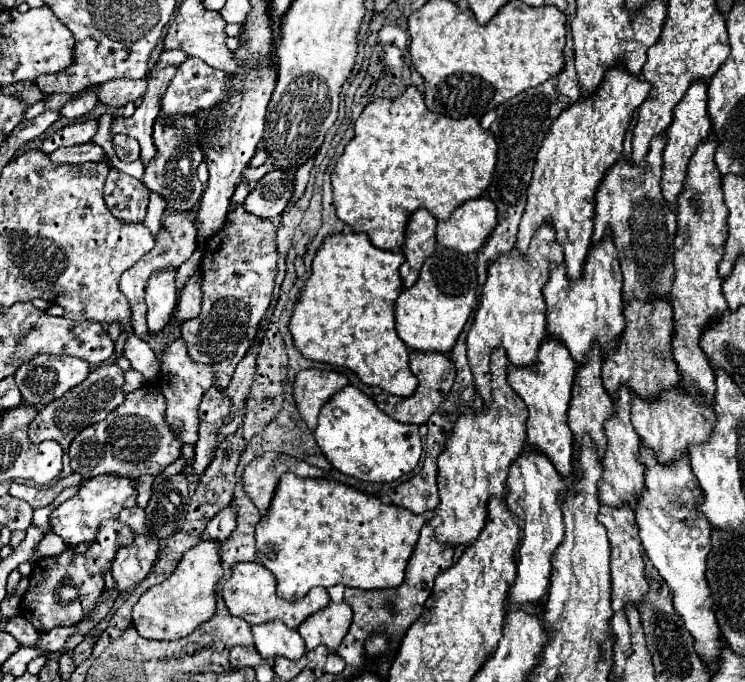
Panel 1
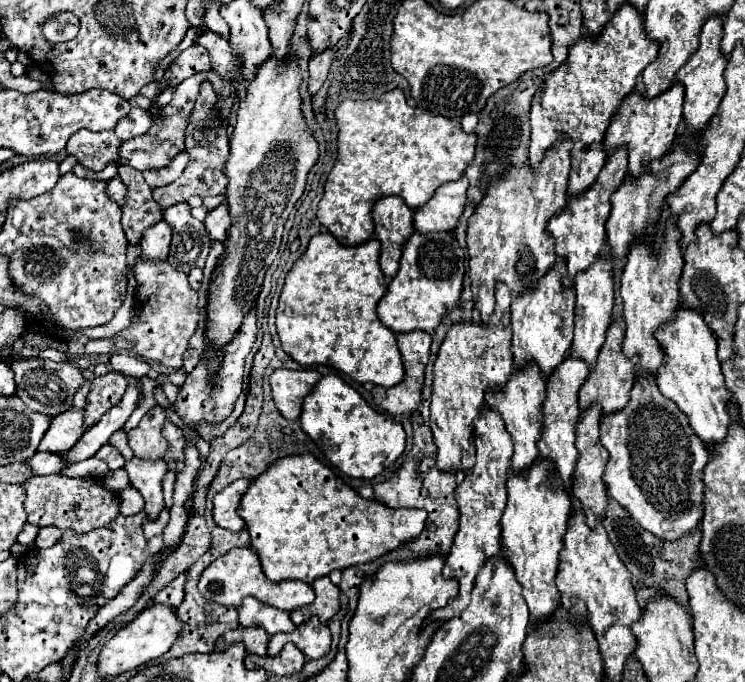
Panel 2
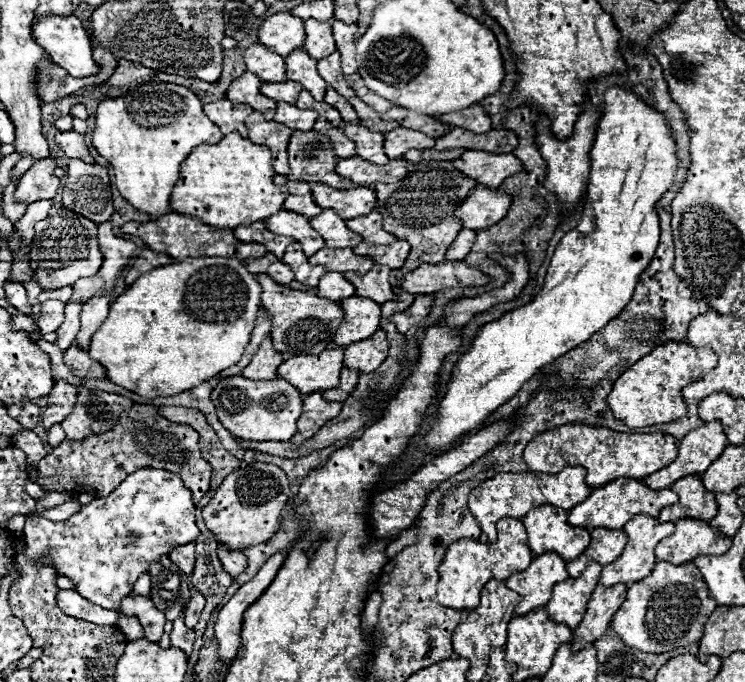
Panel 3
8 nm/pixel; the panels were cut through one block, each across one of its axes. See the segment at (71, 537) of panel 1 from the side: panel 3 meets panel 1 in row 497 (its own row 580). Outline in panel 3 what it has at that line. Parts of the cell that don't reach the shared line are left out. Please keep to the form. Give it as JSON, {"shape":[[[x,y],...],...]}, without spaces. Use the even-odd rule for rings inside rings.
{"shape":[[[152,468],[136,470],[110,496],[94,498],[92,502],[82,504],[80,510],[64,522],[50,522],[42,516],[34,516],[26,518],[24,526],[28,558],[38,560],[44,556],[44,562],[56,566],[62,576],[74,580],[80,596],[108,610],[120,608],[120,600],[130,594],[134,582],[148,572],[152,562],[160,562],[160,558],[172,548],[196,542],[198,536],[200,530],[196,526],[196,506],[192,502],[192,492],[184,486],[180,474]]]}

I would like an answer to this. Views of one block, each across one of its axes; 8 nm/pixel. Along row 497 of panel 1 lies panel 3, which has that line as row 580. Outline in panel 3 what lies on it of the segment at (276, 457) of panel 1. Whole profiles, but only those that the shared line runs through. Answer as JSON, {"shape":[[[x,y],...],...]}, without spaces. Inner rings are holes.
{"shape":[[[288,548],[272,554],[270,560],[266,560],[266,564],[258,570],[258,574],[250,582],[242,584],[240,590],[218,612],[218,620],[216,620],[214,632],[216,632],[216,640],[220,644],[220,650],[218,650],[220,652],[220,660],[230,662],[236,656],[238,646],[240,646],[240,632],[242,632],[244,612],[272,584],[274,576],[278,574],[280,566],[284,564],[282,560],[286,558],[286,554],[288,554]]]}

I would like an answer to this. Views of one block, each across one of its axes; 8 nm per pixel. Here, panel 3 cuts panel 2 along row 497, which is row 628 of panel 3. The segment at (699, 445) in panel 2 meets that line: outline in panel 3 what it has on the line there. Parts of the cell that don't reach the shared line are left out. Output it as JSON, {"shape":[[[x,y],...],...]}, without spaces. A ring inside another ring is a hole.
{"shape":[[[658,562],[648,578],[628,588],[626,600],[614,614],[610,628],[630,648],[648,654],[664,654],[672,652],[674,648],[698,642],[708,616],[716,608],[718,604],[714,604],[714,600],[708,596],[700,570],[694,564],[682,564],[676,568],[674,564]]]}

